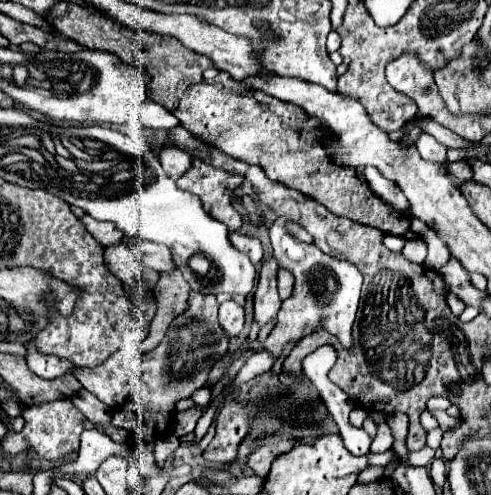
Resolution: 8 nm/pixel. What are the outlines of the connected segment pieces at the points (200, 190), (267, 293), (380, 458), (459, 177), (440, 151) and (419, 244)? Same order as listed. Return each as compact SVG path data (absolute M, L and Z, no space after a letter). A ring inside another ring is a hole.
M193 157L187 173L177 179L179 189L199 195L203 207L213 217L227 223L229 231L237 231L243 221L243 217L231 207L231 193L241 183L243 183L241 175L233 175L223 169L211 167L199 157Z
M275 257L263 263L259 273L259 283L255 289L255 321L259 325L271 321L281 309L281 299L277 293L277 273L279 273L279 263L275 261Z
M393 451L393 455L387 455L387 453L381 453L381 455L373 455L373 453L369 453L369 461L371 461L371 465L377 465L377 467L389 467L391 465L391 461L399 461L401 457Z
M449 163L449 165L447 165L447 171L449 171L449 177L451 177L455 183L473 179L471 167L469 167L467 163Z
M423 133L419 135L419 155L427 161L433 161L433 163L445 163L445 153L447 153L447 147L437 143L431 135Z
M421 238L407 240L402 254L412 263L423 265L427 255L427 245Z

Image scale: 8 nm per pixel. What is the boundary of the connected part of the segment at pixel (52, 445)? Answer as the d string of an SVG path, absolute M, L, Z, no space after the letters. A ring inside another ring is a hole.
M57 399L57 401L43 403L43 405L27 407L27 409L23 409L21 417L25 419L25 427L19 433L7 433L1 439L3 453L17 455L17 453L31 449L39 457L55 461L55 459L63 459L69 453L79 451L79 437L85 431L85 427L83 427L85 415L73 405L71 399Z

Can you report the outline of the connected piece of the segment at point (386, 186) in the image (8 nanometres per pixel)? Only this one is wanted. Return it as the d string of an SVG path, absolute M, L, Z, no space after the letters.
M365 167L365 177L373 189L373 193L377 197L381 197L387 205L391 205L395 211L403 213L407 211L407 197L403 197L403 191L399 189L399 185L395 185L395 181L391 179L385 179L375 167Z

